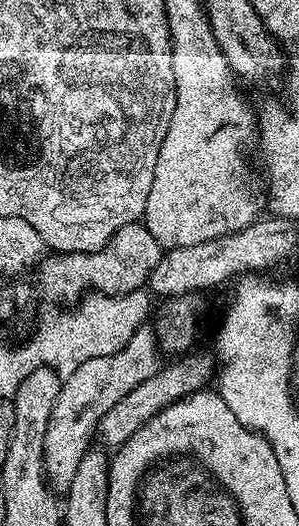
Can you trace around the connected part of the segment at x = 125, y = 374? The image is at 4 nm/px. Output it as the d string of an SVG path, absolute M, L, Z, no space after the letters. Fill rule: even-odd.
M142 327L131 335L131 339L115 355L99 355L99 359L87 359L87 363L79 363L71 376L64 378L61 382L61 390L53 404L51 411L51 423L47 423L47 435L43 439L43 459L45 460L45 479L49 483L49 488L54 491L68 490L71 479L75 479L75 471L79 471L79 463L85 458L86 453L91 448L89 440L93 437L93 432L98 432L103 415L127 395L139 383L151 379L153 375L163 368L162 350L157 343L157 334L152 328Z

